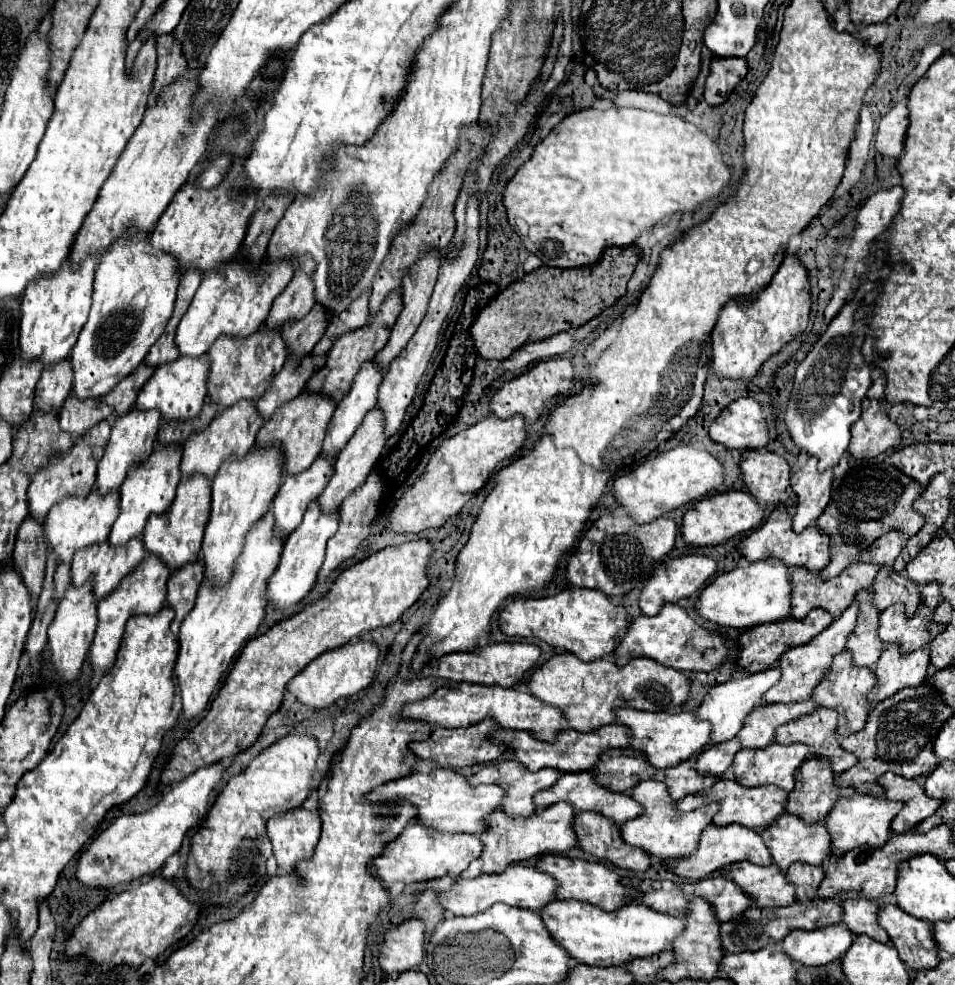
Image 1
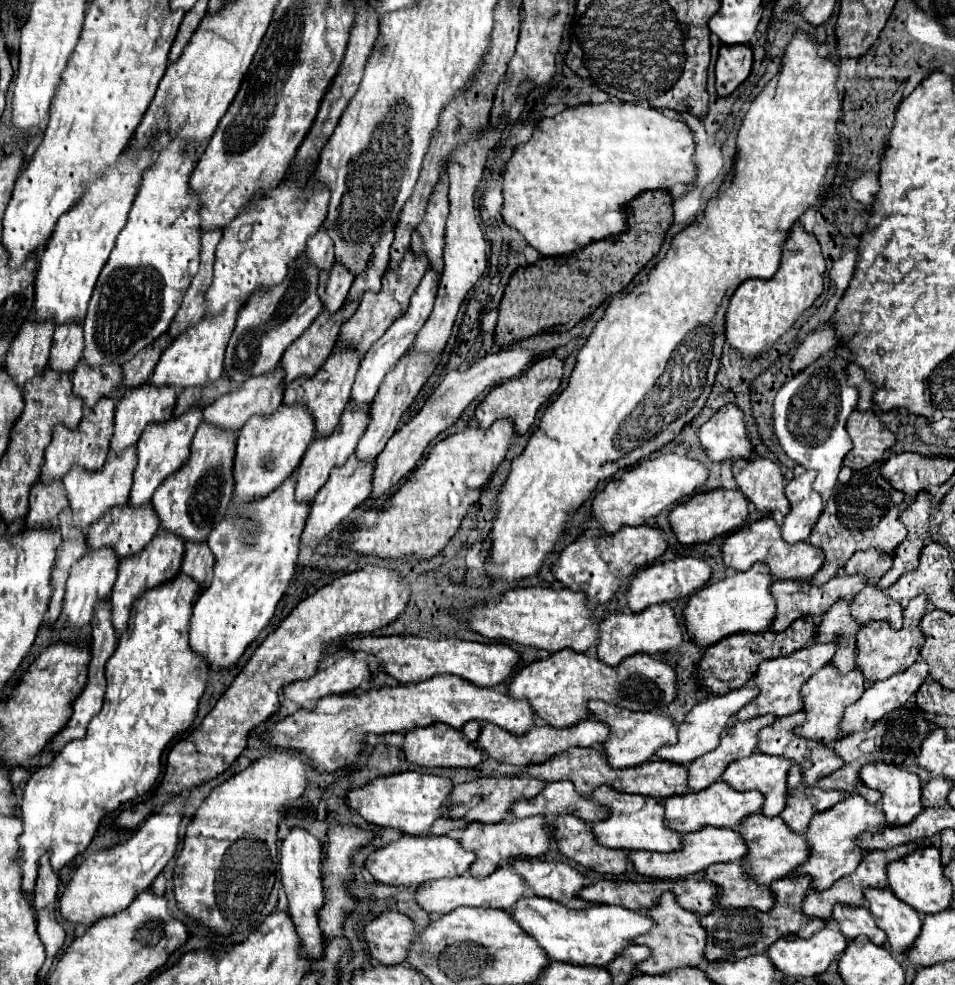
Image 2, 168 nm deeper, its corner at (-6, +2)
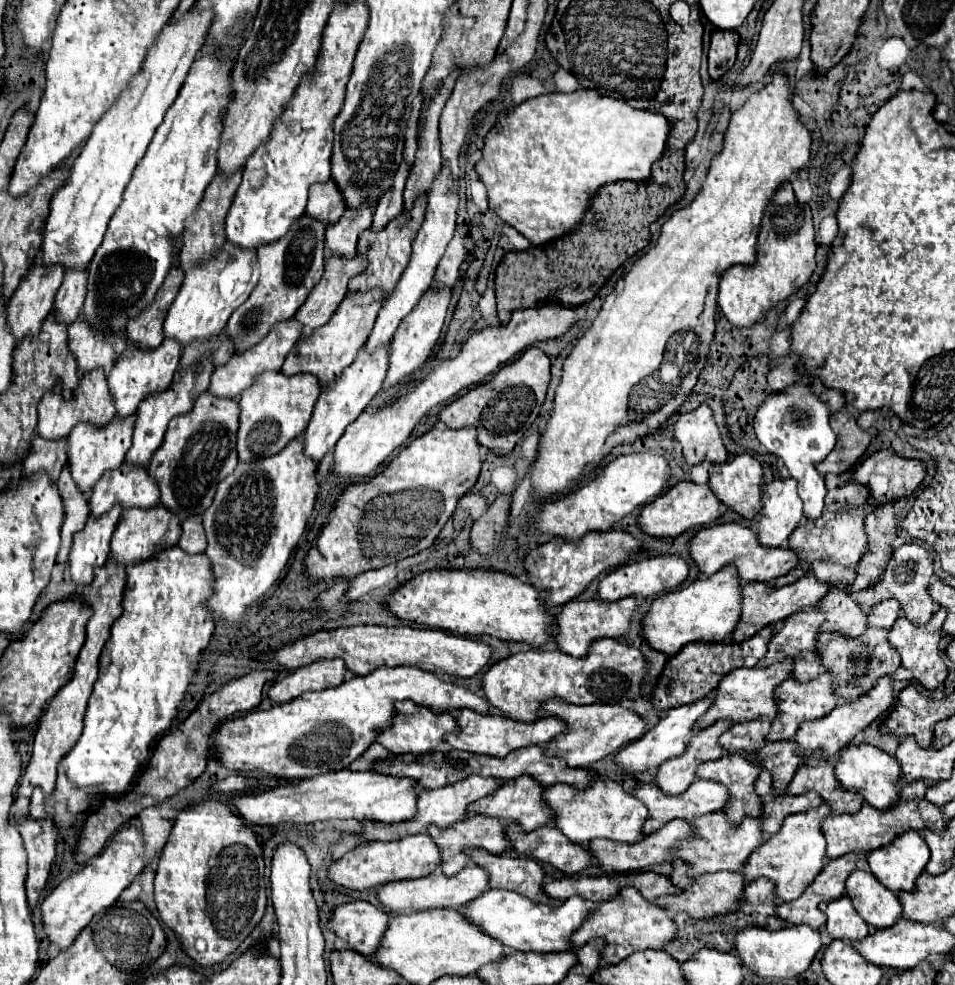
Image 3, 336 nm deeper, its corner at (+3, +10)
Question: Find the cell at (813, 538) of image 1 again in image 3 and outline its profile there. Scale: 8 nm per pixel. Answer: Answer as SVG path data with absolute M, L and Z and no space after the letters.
M725 523L725 525L713 525L713 527L705 527L701 529L693 539L691 539L691 547L689 547L691 557L697 561L697 567L701 569L703 575L713 575L719 569L727 567L727 565L735 565L739 569L739 577L743 583L749 581L773 581L781 575L787 575L791 569L795 569L799 565L799 555L791 549L785 547L775 547L775 549L763 549L763 545L759 545L759 537L757 533L739 523Z

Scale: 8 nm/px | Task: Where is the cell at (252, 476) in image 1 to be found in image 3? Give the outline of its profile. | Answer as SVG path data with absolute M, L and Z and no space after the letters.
M263 373L255 385L243 391L239 399L241 417L237 431L237 453L241 463L267 459L287 447L289 441L297 439L307 427L313 407L321 389L319 381L309 373L285 377L283 373Z

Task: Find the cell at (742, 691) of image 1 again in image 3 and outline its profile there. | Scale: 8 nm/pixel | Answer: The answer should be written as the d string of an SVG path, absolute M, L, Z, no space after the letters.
M703 697L691 705L679 705L671 711L665 713L665 717L661 717L661 721L649 729L643 737L639 737L637 741L633 741L631 745L623 747L615 761L619 763L619 767L625 771L625 773L639 773L639 771L647 771L651 767L659 767L663 761L671 759L671 757L677 757L681 753L685 753L687 745L689 745L689 735L693 731L693 725L695 721L713 705L713 697Z

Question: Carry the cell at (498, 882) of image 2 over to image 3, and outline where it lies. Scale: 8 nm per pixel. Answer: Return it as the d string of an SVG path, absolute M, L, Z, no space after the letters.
M469 865L453 877L447 877L445 873L435 873L435 875L427 875L427 877L419 877L419 879L387 883L377 889L377 897L393 913L413 913L413 911L425 911L425 909L435 909L435 907L459 909L459 907L465 907L475 897L483 895L485 891L489 891L487 871L479 865Z

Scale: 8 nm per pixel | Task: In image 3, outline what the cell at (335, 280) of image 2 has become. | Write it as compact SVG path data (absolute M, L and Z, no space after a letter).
M363 207L351 213L343 213L343 217L335 225L327 227L325 231L327 255L337 253L339 257L353 257L357 239L363 231L371 227L371 219L373 219L373 213Z

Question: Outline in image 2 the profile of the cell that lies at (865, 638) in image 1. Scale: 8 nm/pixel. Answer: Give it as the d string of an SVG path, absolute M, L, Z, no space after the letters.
M836 601L832 609L828 609L822 621L816 627L816 641L828 643L836 641L838 649L830 661L838 669L838 673L848 673L854 669L856 659L856 633L860 625L852 621L850 615L850 601Z

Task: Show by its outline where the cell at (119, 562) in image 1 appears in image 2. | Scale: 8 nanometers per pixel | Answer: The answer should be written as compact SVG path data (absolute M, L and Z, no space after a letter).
M130 503L118 505L116 509L114 507L108 509L96 523L88 527L88 547L90 549L114 547L118 557L128 557L142 551L150 543L150 539L156 535L158 529L160 529L160 519L150 503L140 507L132 507Z

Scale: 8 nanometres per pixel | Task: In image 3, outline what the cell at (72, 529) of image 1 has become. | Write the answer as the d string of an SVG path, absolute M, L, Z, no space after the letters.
M135 417L113 419L99 429L93 425L75 425L71 435L67 437L67 465L75 485L85 497L91 495L95 483L105 475L105 471L113 471L113 469L119 469L119 465L123 465L125 453L131 447L133 423L135 423Z

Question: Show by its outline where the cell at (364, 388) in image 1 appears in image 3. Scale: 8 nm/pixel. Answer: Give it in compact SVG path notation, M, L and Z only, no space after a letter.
M443 165L443 169L439 171L437 179L433 181L433 187L429 191L429 203L427 203L427 213L425 213L425 223L417 233L417 239L413 241L413 255L411 261L399 281L399 285L395 287L395 293L383 303L377 321L365 341L365 351L373 353L379 345L385 345L391 341L395 329L399 327L399 323L413 311L413 307L419 303L419 299L423 297L423 293L433 285L433 275L435 275L435 267L439 263L439 259L443 257L453 231L455 231L455 211L457 211L457 203L459 197L457 193L451 189L451 179L449 179L449 169Z

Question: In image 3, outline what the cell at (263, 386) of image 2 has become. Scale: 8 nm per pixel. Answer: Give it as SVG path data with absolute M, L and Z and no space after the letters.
M293 319L289 321L283 321L279 325L275 325L275 329L269 331L269 335L255 347L251 347L249 351L245 351L243 355L233 355L229 359L227 365L221 365L219 369L213 371L211 375L211 385L209 385L209 393L215 395L215 397L225 397L225 399L239 399L239 395L243 393L243 389L249 389L255 379L267 371L273 371L277 373L287 357L287 353L295 347L297 339L299 339L299 333L301 333L301 325Z

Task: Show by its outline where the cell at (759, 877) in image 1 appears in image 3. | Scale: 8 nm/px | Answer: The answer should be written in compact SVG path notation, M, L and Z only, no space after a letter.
M673 861L673 873L671 881L675 881L677 887L683 889L681 895L663 895L657 899L657 905L665 907L667 911L683 911L693 919L701 917L713 917L719 913L729 913L731 909L739 909L739 901L743 901L743 889L745 889L745 879L741 873L711 873L711 875L701 875L701 877L691 877L689 865L683 861Z

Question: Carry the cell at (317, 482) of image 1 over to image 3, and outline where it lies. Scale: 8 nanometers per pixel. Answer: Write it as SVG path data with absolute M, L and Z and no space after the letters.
M381 345L371 355L361 349L359 355L355 357L355 361L331 385L331 389L329 387L323 389L323 393L317 399L313 417L303 433L303 453L311 461L319 463L327 455L327 451L331 451L335 447L339 437L345 433L347 425L351 425L363 413L363 409L371 403L371 399L379 393L381 383L387 373L387 353L389 353L389 345Z

